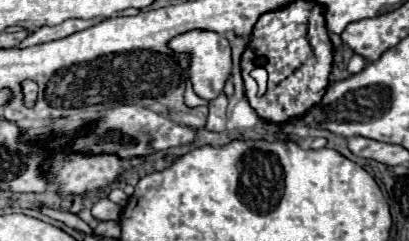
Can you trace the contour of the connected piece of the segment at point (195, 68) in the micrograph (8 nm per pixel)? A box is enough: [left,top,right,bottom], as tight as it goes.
[169,28,231,100]

